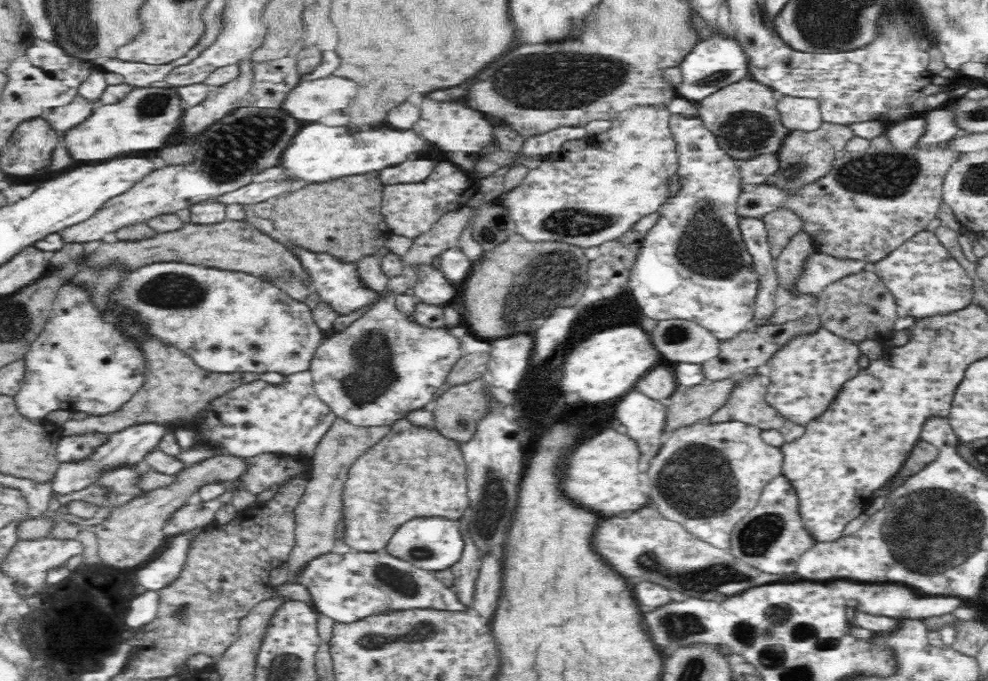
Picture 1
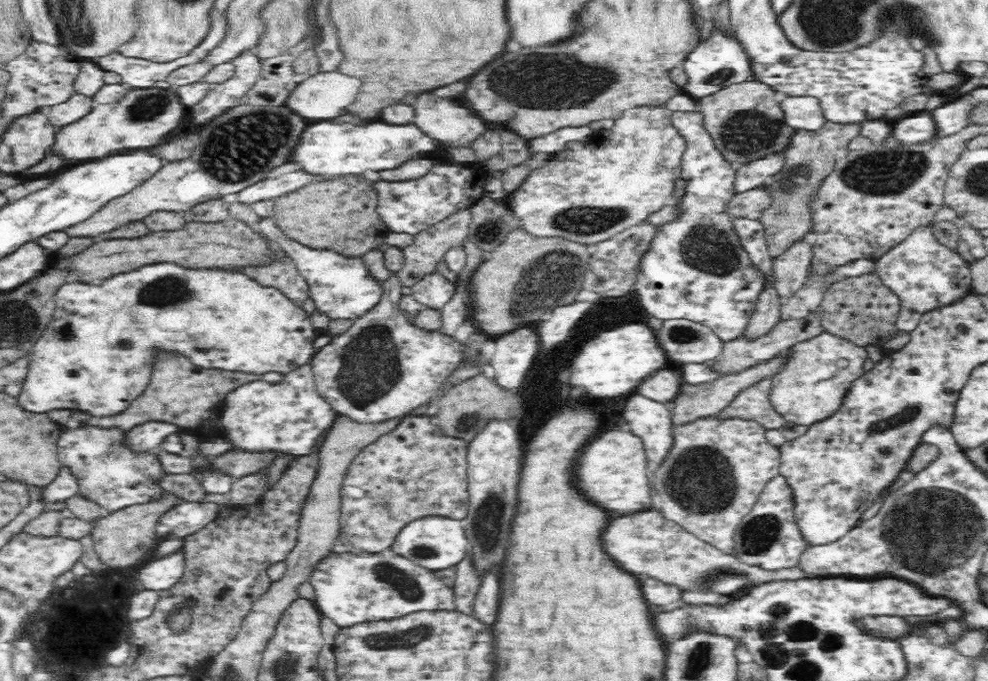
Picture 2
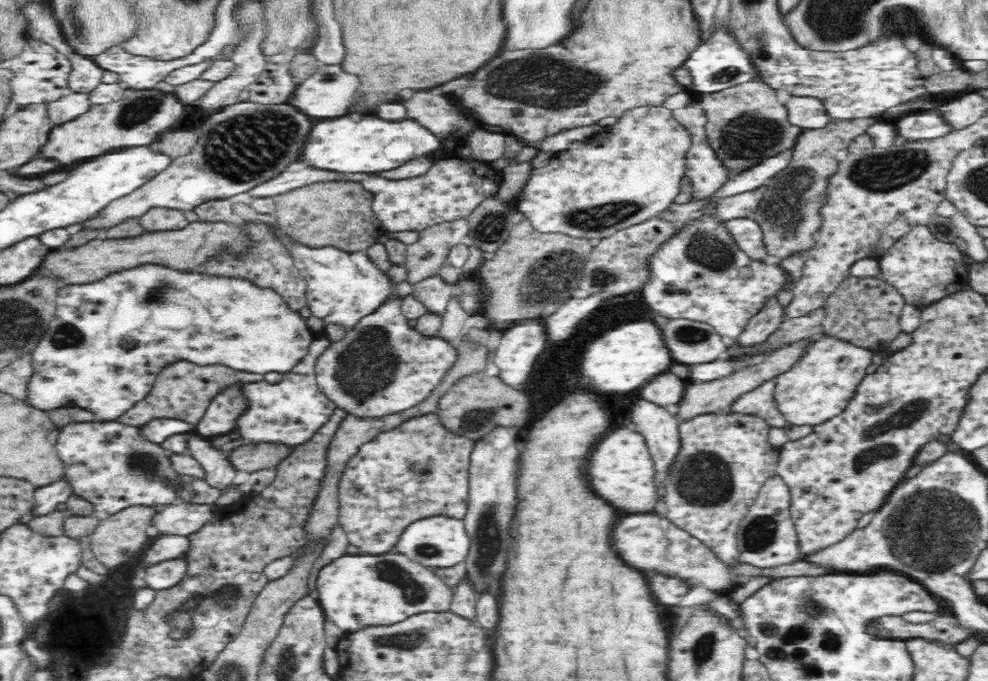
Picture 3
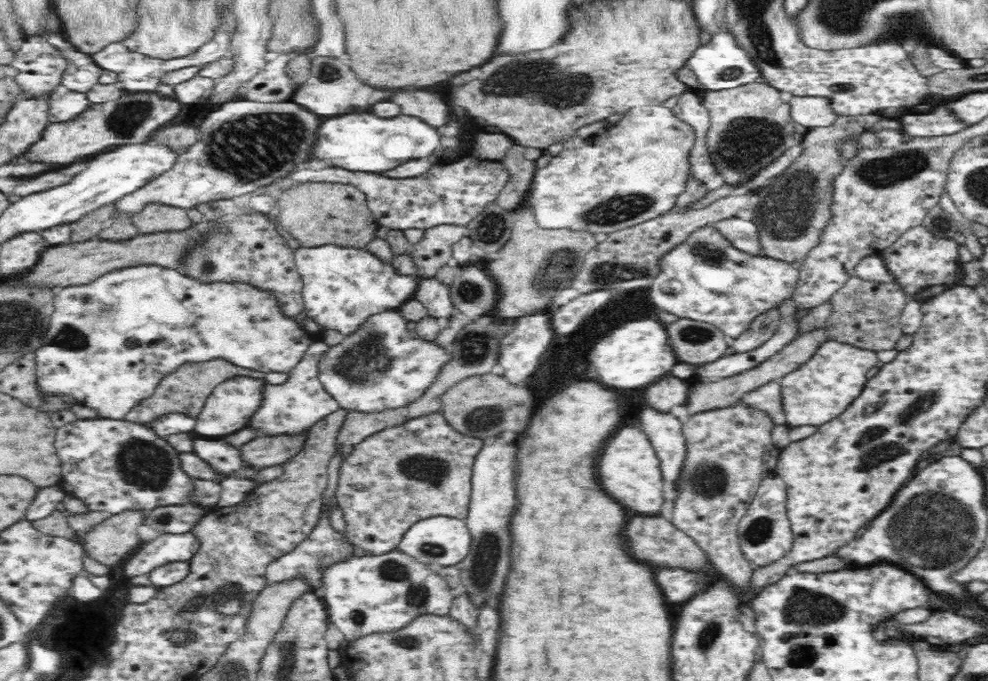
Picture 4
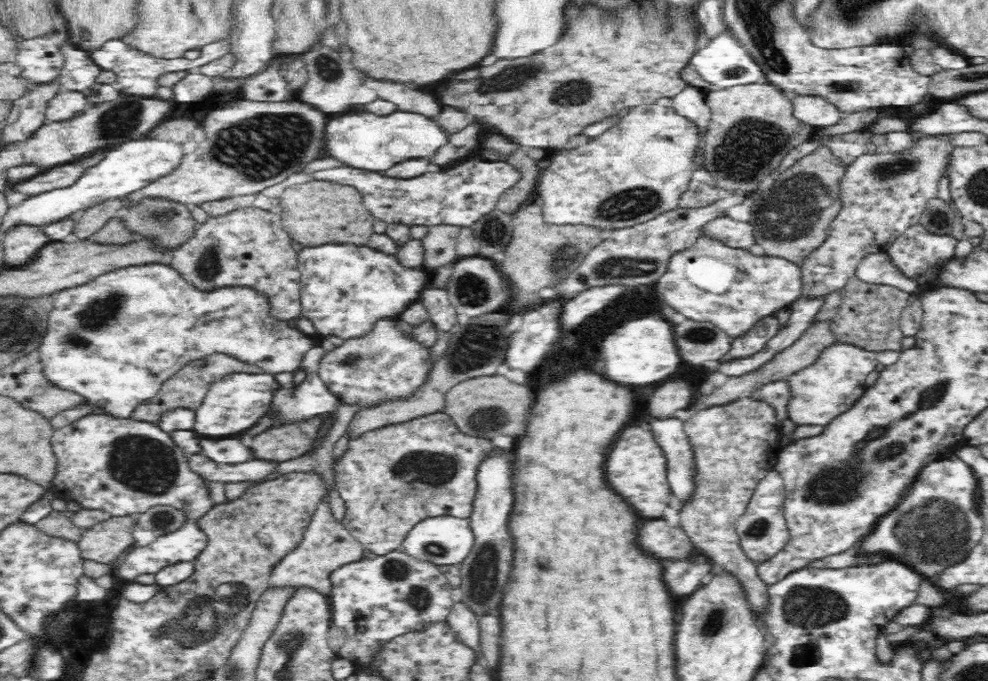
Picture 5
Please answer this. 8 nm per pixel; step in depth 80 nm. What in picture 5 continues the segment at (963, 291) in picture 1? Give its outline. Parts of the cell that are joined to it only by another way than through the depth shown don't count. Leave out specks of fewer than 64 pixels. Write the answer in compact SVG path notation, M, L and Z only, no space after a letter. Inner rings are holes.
M916 224L914 227L906 230L902 236L896 239L884 252L887 253L891 264L908 280L913 280L917 284L917 292L915 296L920 298L923 292L930 292L930 290L938 290L942 288L940 278L940 268L955 258L955 248L959 240L953 238L951 235L934 235L930 233L924 226Z

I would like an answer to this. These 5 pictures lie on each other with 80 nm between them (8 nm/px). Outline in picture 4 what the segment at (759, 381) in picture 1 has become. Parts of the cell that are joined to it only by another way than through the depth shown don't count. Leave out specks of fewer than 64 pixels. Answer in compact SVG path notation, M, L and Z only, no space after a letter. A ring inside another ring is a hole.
M777 380L770 381L764 384L764 386L742 395L738 403L743 404L746 408L759 410L767 414L768 418L770 418L775 425L787 425L785 412L782 408L780 391L780 385L777 383Z

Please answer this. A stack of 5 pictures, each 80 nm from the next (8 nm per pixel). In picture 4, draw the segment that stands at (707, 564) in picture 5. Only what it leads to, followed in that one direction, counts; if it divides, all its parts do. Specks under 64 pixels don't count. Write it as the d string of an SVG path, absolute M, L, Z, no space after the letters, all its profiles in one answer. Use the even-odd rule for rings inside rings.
M656 568L654 572L654 582L670 604L680 604L684 600L688 602L688 598L700 592L702 587L697 580L698 575L679 568Z

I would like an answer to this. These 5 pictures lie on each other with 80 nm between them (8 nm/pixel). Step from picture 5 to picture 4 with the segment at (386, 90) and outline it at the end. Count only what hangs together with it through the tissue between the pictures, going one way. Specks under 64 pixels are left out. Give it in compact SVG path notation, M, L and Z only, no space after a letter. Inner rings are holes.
M410 90L410 94L396 92L392 96L392 100L402 106L402 112L406 116L416 116L424 124L428 124L436 130L446 126L452 116L452 107L448 106L448 100L444 100L432 92L420 92L420 90L414 90L414 92Z

